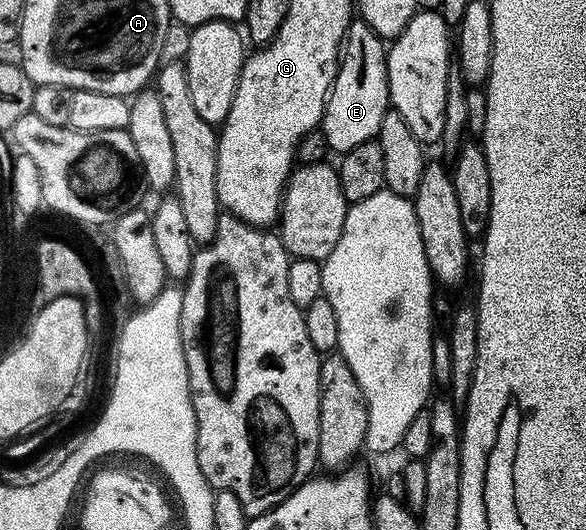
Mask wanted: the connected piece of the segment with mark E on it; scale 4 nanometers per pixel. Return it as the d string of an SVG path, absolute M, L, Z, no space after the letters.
M354 19L345 31L337 77L329 88L325 113L319 125L319 132L325 135L326 142L337 154L349 152L355 146L374 139L383 126L383 118L391 111L386 55L386 41L375 34L375 30L371 30L364 20Z

